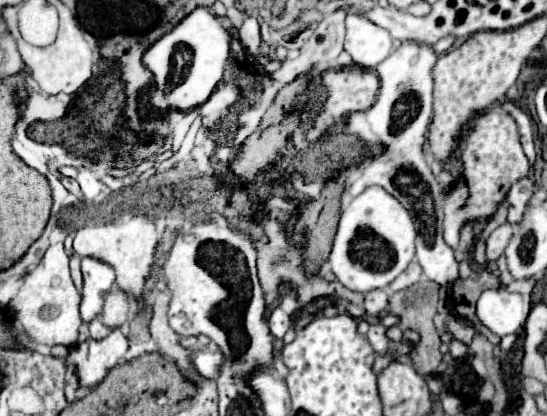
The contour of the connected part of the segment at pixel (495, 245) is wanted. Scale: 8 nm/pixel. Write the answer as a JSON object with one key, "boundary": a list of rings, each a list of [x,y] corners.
{"boundary":[[[495,230],[487,238],[487,260],[497,260],[505,252],[511,236],[513,236],[513,230]]]}

